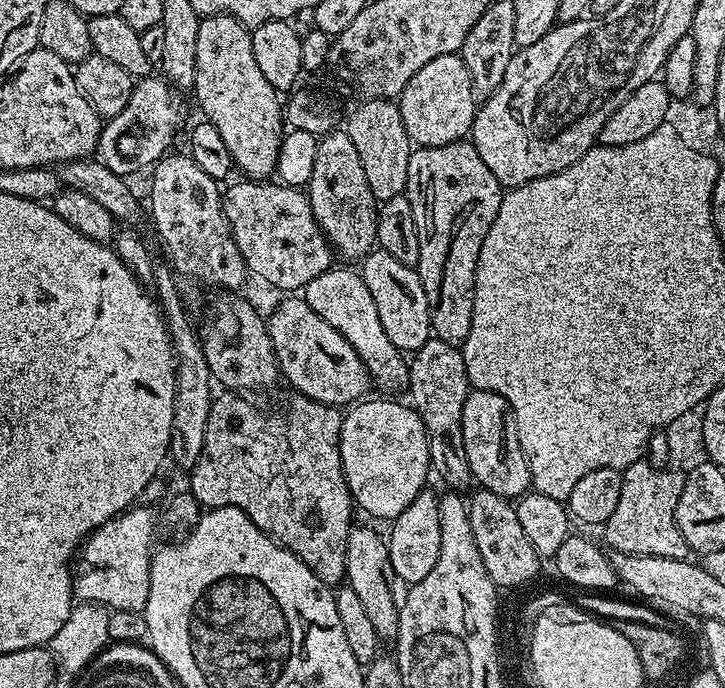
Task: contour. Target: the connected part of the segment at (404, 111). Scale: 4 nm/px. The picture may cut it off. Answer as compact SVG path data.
M459 54L442 56L426 63L422 70L418 70L398 97L402 126L406 126L406 134L413 145L422 148L446 146L455 140L463 140L471 133L472 123L476 117L478 101L470 86L470 74L466 74L466 66Z

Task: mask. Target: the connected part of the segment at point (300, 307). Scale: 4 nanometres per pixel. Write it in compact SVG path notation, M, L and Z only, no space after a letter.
M284 298L266 323L281 377L289 380L299 395L319 403L343 406L359 401L367 393L364 391L370 388L370 377L362 358L354 354L354 346L326 318L318 318L303 298Z

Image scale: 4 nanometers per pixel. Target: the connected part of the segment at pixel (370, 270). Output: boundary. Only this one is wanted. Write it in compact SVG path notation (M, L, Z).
M373 250L362 261L362 275L366 290L370 290L370 298L374 298L378 322L382 322L382 330L386 330L390 342L394 342L394 346L405 354L417 352L432 336L428 299L420 281L420 273L390 258L390 254Z

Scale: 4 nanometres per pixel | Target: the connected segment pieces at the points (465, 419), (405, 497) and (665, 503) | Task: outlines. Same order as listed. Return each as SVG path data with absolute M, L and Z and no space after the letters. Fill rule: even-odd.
M481 388L469 391L466 406L462 406L462 438L473 481L480 488L509 498L519 498L532 488L530 466L518 442L512 407L502 394Z
M364 398L351 409L352 413L345 415L341 422L341 460L345 481L349 486L355 507L380 520L391 522L396 519L420 492L425 491L424 484L430 477L430 450L428 449L428 435L422 418L416 409L407 403L399 404L396 398L380 398L384 400L368 400Z
M635 460L623 469L618 506L614 506L614 514L610 514L608 521L602 525L604 540L612 552L650 554L654 558L683 560L689 555L690 549L676 525L676 511L684 485L684 472L671 472L664 468L668 466L647 464L646 460Z

